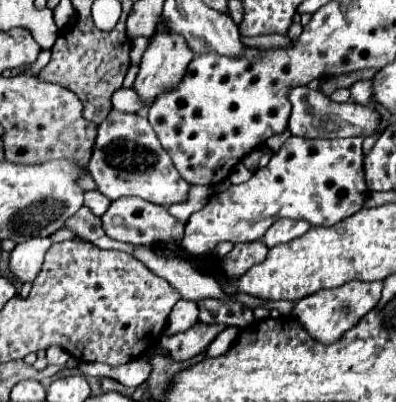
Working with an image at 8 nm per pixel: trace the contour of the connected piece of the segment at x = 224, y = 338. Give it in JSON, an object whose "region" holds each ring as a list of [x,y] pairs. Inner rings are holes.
{"region":[[[234,326],[226,328],[224,332],[220,332],[220,334],[216,336],[216,340],[206,348],[206,356],[208,356],[208,358],[218,358],[218,356],[222,356],[222,354],[232,346],[232,342],[234,342],[236,336],[238,336],[238,332],[240,332],[240,328],[234,328]]]}

